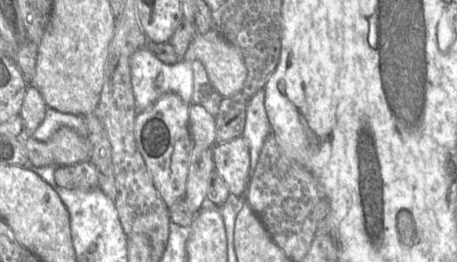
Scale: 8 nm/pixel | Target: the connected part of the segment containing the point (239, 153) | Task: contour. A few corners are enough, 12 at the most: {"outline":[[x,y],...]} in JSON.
{"outline":[[242,136],[212,148],[214,171],[245,197],[251,178]]}

